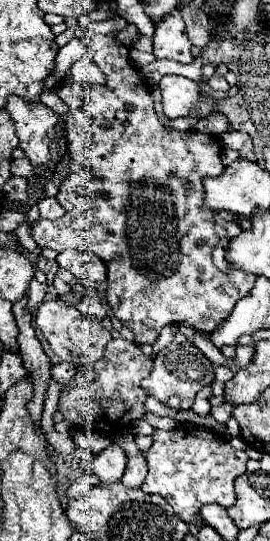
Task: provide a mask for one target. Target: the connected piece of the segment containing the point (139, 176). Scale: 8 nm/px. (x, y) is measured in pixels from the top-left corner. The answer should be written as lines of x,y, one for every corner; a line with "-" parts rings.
104,35
104,43
100,43
100,49
90,51
90,53
92,53
92,59
96,61
96,65
100,67
100,71
104,73
106,83
104,85
86,85
86,83
74,83
74,81
70,83
70,81
66,81
66,83
56,87
56,95
68,107
68,113
60,115
60,119
62,119
60,131
62,131
62,137
66,139
66,155
70,157
70,161
68,161
68,175
62,179
58,195
56,195
56,199
62,203
66,213
64,213
64,217
56,219
56,221
36,221
36,225
32,229
32,237
34,237
38,247
50,247
50,249
56,249
58,253
62,253
66,249
78,249
78,251
86,251
86,253
94,253
94,255
102,257
102,261
106,263
107,267
108,291
106,291
106,299
108,299
114,315
122,321
122,325
126,325
126,327
130,327
134,331
134,335
136,335
134,341
138,345
154,343
158,339
158,335
160,335
160,329
170,325
170,323
188,323
196,331
210,333
224,319
230,317
234,305
242,297
246,297
250,293
250,289
254,287
254,275
252,275
252,281
234,281
230,275
222,273
212,261
212,251
214,251
214,247
216,247
216,243
220,239
232,239
232,237
242,233
242,227
238,225
234,213
228,213
228,211
226,213
224,211
212,213
212,209
208,209
204,205
202,179
208,177
208,175
224,173
224,165
222,165
222,159
220,159
220,145
216,143
216,139
212,135
206,135
206,133
200,133
200,131
174,131
174,129
164,127
164,123
158,119
158,115
156,115
156,111
152,107
154,101
150,97
148,83
132,67
130,55
128,55
128,47
118,43
113,35

